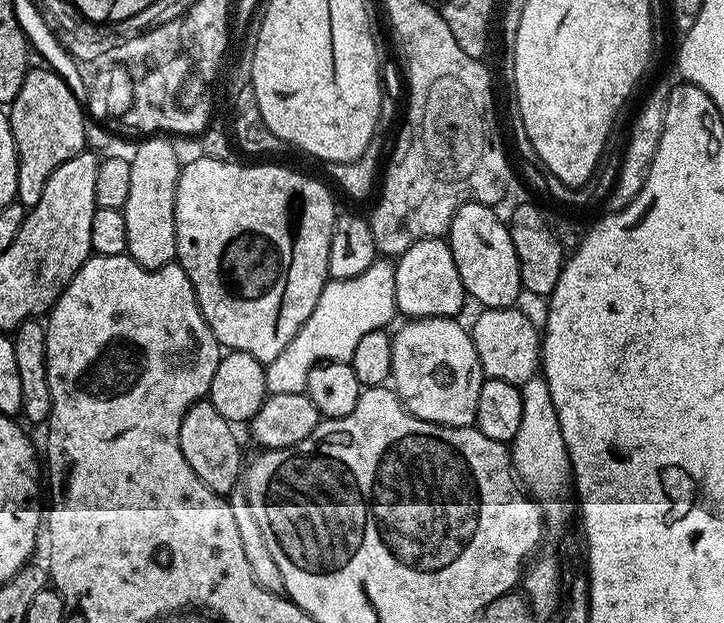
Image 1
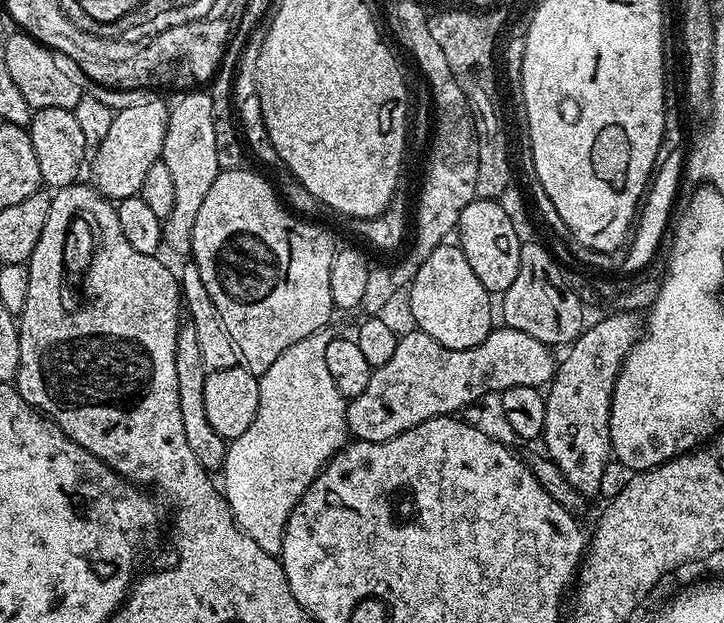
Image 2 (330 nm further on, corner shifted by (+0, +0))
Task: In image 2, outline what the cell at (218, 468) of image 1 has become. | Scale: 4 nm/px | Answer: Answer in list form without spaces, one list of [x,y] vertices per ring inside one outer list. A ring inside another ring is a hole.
[[[191,322],[181,323],[178,330],[178,346],[174,346],[174,370],[178,373],[178,406],[182,406],[182,427],[186,429],[186,443],[194,453],[194,458],[209,473],[216,474],[224,467],[224,459],[228,453],[225,437],[210,426],[210,418],[206,418],[206,362],[202,362],[202,349],[198,347],[198,330]]]

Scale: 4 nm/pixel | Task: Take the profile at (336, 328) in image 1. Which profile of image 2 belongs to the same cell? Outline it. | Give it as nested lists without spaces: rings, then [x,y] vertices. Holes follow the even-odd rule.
[[[321,330],[310,334],[306,338],[302,338],[302,342],[294,342],[294,346],[290,346],[290,350],[282,350],[282,354],[278,354],[278,359],[275,360],[274,366],[270,366],[270,370],[266,370],[258,378],[260,382],[258,410],[254,414],[250,426],[244,429],[244,432],[240,436],[235,437],[228,444],[228,453],[224,459],[224,467],[222,469],[222,477],[224,476],[224,484],[222,483],[224,498],[228,501],[228,505],[232,511],[232,517],[236,520],[236,525],[250,538],[254,538],[254,542],[258,542],[258,546],[262,546],[262,550],[266,550],[266,554],[274,557],[279,557],[280,551],[282,550],[284,527],[294,510],[294,506],[300,501],[301,494],[310,487],[316,475],[325,468],[329,460],[333,456],[337,456],[350,440],[348,423],[346,422],[346,414],[344,413],[346,398],[338,390],[338,386],[334,386],[334,378],[330,378],[330,370],[326,367],[326,346],[333,338],[333,333],[328,333],[328,330]]]

